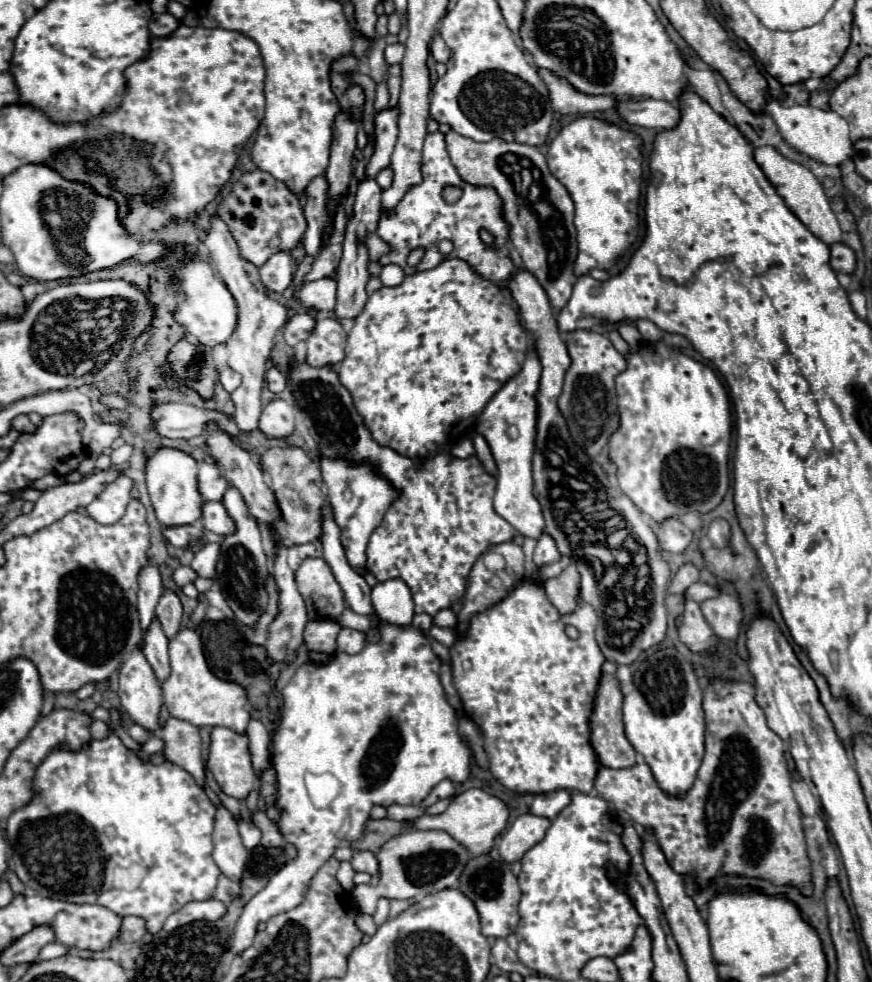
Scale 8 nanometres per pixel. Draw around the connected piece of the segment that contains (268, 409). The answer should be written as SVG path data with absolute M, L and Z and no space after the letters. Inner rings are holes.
M284 399L270 401L260 415L260 431L268 437L286 437L294 431L294 407Z

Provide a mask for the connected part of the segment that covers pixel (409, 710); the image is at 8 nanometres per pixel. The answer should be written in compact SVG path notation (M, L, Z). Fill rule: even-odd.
M382 621L378 629L382 633L382 641L366 645L356 655L336 653L324 665L308 661L298 667L294 677L282 689L282 721L272 735L272 765L278 775L276 807L286 811L278 825L284 839L296 847L298 855L294 861L286 863L246 905L232 937L234 955L252 945L258 923L302 903L306 885L332 857L334 849L344 841L356 841L362 837L364 823L370 819L370 809L374 805L420 805L442 779L448 777L454 783L462 783L470 775L470 747L462 737L458 737L458 719L452 705L446 701L438 675L440 659L432 651L426 635L412 625L392 625L386 621ZM306 773L332 773L340 781L340 795L330 807L318 809L312 805L304 783Z

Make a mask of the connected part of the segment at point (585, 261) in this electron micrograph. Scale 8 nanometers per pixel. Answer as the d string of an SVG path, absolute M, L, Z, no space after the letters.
M578 117L562 127L546 153L552 175L570 191L576 205L578 259L574 273L586 275L590 269L610 269L634 243L638 227L640 197L640 147L642 141L630 131L600 119Z

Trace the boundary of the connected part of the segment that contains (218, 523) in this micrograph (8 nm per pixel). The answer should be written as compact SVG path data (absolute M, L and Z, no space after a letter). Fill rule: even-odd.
M208 501L202 507L202 523L204 529L210 529L222 537L236 533L236 523L230 517L230 513L226 511L226 507L218 501Z

